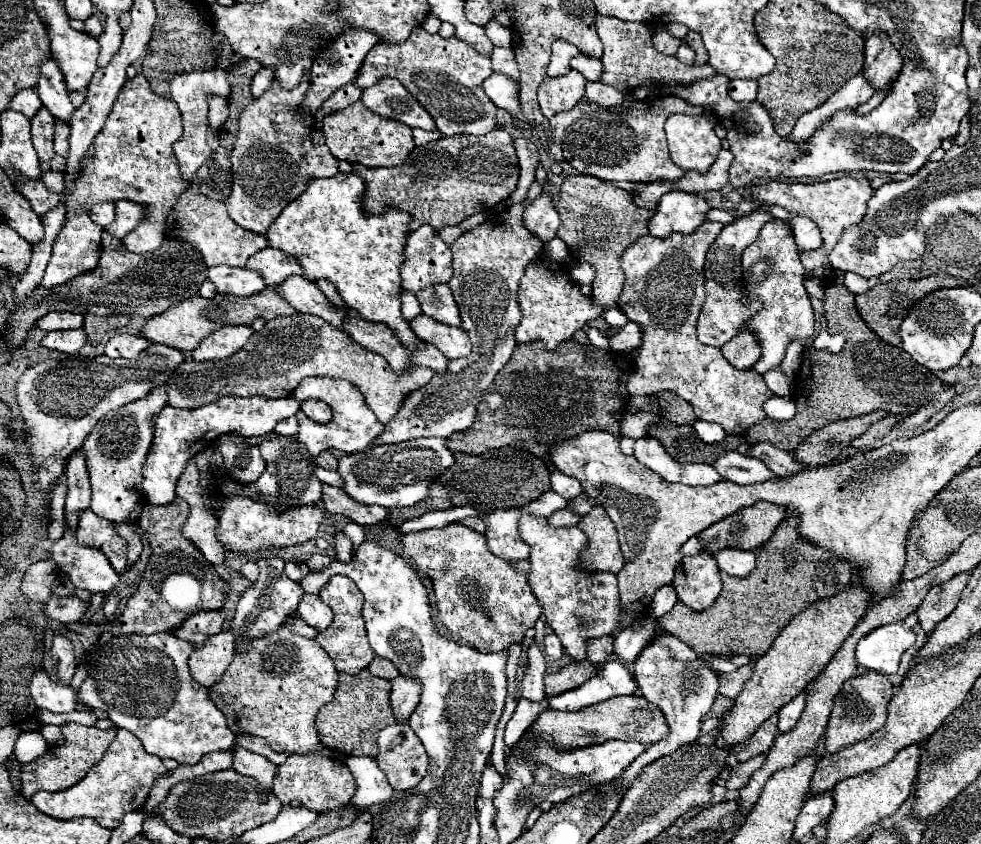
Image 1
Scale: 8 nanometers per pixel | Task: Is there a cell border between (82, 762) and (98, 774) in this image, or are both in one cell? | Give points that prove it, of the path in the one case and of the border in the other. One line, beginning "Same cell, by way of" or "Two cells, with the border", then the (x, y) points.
Two cells, with the border (37, 793), (39, 791), (64, 791), (82, 781), (89, 772), (89, 769), (96, 765), (107, 753), (109, 745), (111, 745), (116, 737), (116, 728)

